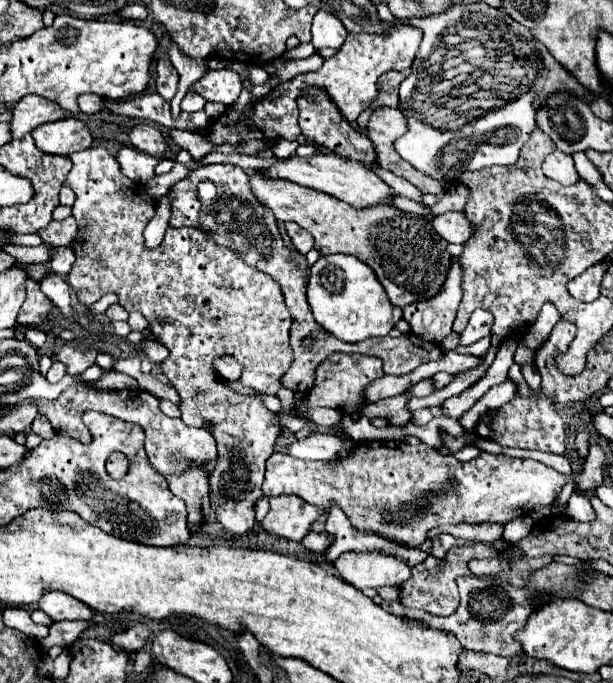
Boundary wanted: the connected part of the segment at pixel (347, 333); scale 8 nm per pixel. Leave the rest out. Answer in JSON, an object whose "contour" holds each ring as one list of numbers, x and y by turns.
{"contour":[[352,255,320,257,310,267,310,283,306,295,314,319,326,331,346,343,358,343,370,337,386,337,402,319,402,309,390,303,374,271]]}

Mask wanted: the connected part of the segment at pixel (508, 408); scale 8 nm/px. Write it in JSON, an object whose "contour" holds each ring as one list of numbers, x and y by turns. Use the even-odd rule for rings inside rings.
{"contour":[[534,391,540,399,530,401,516,395,516,399,500,409,488,411,486,415,480,417,476,425,476,435,482,439,492,439,504,447,520,447,520,449,538,449,538,451,548,451,554,455,564,455,566,451,566,433,564,433,564,423,562,417,558,415,556,407,548,397,542,395,542,391]]}

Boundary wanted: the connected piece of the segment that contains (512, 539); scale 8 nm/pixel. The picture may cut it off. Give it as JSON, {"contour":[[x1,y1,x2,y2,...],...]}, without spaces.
{"contour":[[528,515,526,517,516,517,516,519,512,519,510,523,504,525,504,539,508,543,518,543,520,539,524,539,530,533,532,525,534,525,532,517,528,517]]}

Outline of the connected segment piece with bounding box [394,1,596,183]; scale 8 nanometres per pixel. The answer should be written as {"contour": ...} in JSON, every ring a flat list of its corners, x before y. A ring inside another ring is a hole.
{"contour":[[454,3,454,7,442,15,428,15,426,19,410,19,402,23,418,25,424,31,424,39,410,67,410,75,400,85,400,109,406,115,408,131,394,143,394,147,404,161,410,161,412,167,440,183,456,181,462,171,478,171,492,165,514,165,532,131,538,127,538,111,552,95,570,93,588,105,596,99,596,95,552,55,548,55,548,51,538,51,534,39,528,43,520,35,506,33,506,27,520,27,520,23,488,3]]}

